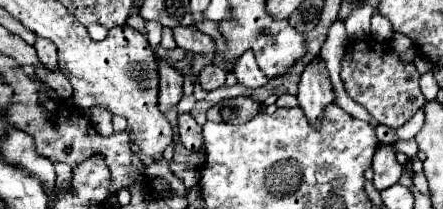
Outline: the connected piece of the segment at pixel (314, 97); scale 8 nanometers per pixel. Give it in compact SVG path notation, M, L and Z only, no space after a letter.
M317 59L315 63L309 63L305 67L299 81L297 99L311 127L321 125L325 107L333 103L333 85L329 81L329 73L325 69L323 59Z

